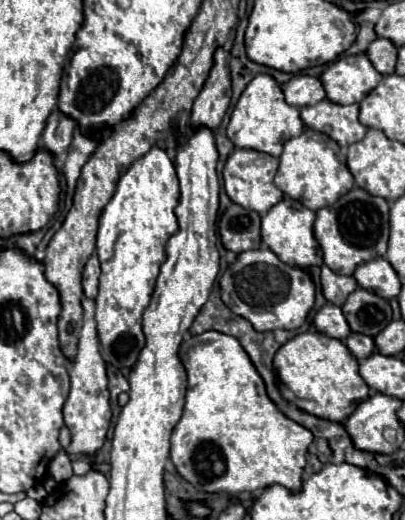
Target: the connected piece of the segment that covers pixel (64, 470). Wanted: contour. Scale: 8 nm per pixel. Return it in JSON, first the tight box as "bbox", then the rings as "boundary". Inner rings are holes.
{"bbox":[50,448,74,484],"boundary":[[[62,448],[56,456],[54,456],[54,460],[50,462],[50,472],[52,472],[52,476],[56,478],[56,482],[60,484],[60,482],[66,482],[74,472],[72,472],[72,464],[70,464],[70,458],[68,458],[68,454],[66,454],[66,450]]]}

